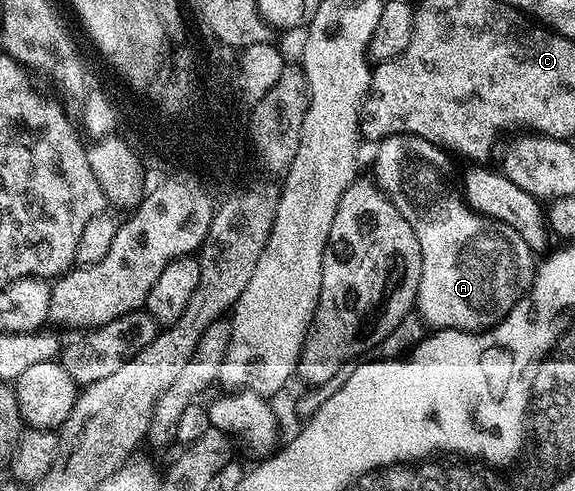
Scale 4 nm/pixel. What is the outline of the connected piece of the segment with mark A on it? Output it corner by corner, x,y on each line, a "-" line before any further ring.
390,134
388,138
378,139
376,146
379,147
375,150
374,179
393,204
400,210
405,220
409,222
410,227
413,228
413,232
416,233
417,241
421,248
421,276
417,301
417,314
419,312
420,315
418,314
418,317
422,319
428,327
434,328
435,330
474,330
478,332
495,325
496,322
499,322
500,319
519,302
525,292
525,287
529,282
529,275
533,270
533,261
531,262
531,258
533,258
532,250
525,244
525,240
521,240
521,236
512,226
503,226
499,222
492,222
490,218
485,218
483,215
475,213
456,191
455,195
454,192
443,183
443,178
435,171
434,164
431,163
429,159
423,158
425,143
419,135

